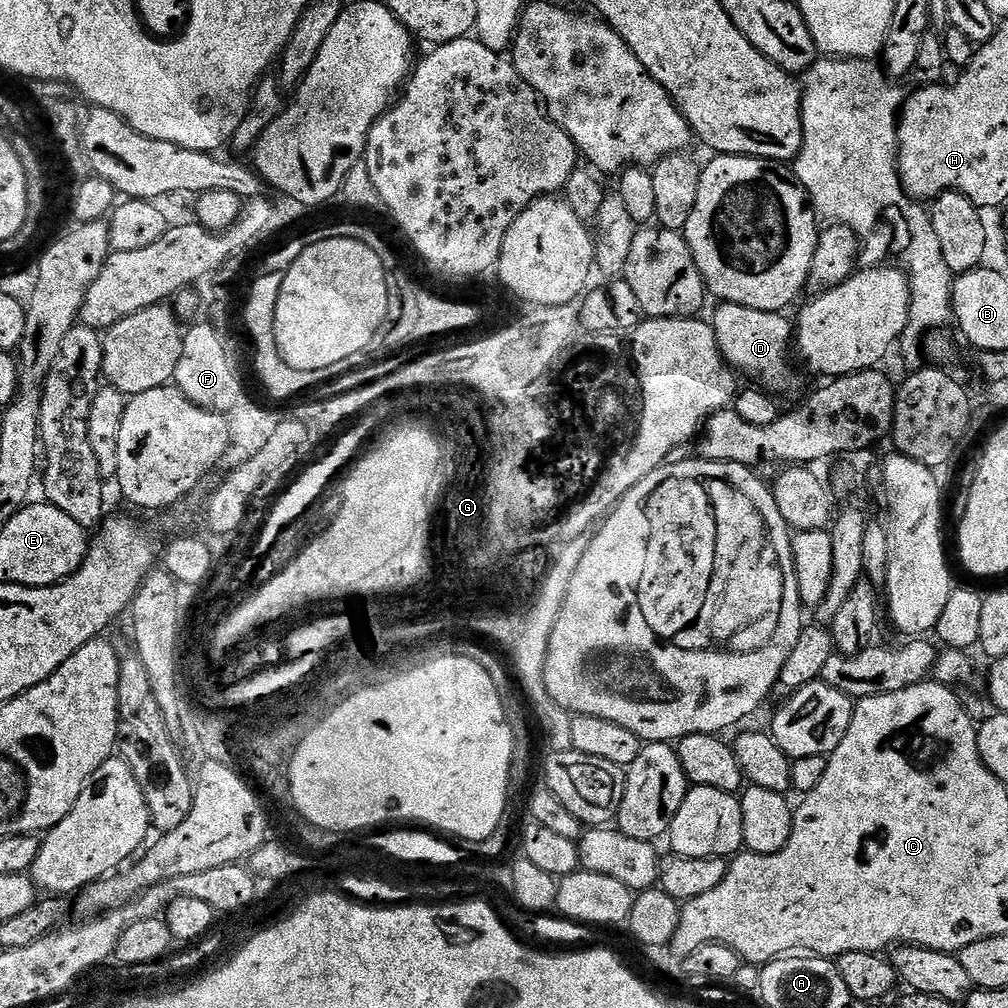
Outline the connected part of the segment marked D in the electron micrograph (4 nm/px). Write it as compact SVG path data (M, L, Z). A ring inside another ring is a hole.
M723 302L715 306L716 313L710 316L710 323L725 364L741 377L753 376L759 387L773 394L790 391L796 384L796 372L788 357L788 348L790 352L794 344L793 321L787 320L784 312L754 310L750 306Z

